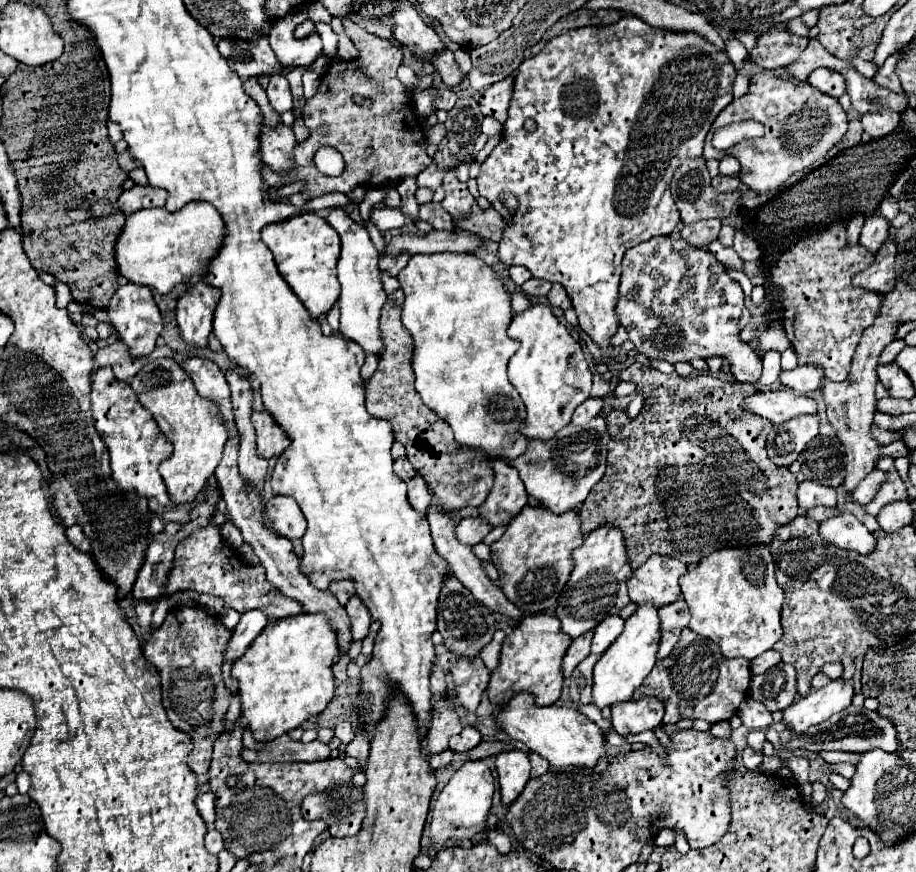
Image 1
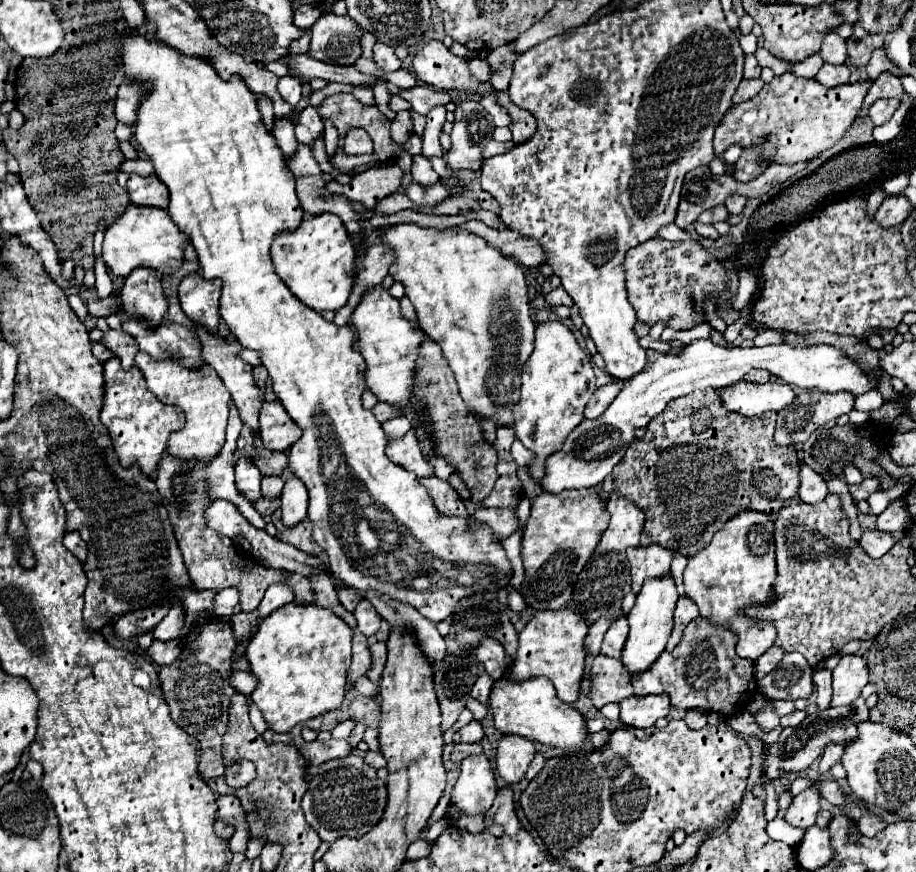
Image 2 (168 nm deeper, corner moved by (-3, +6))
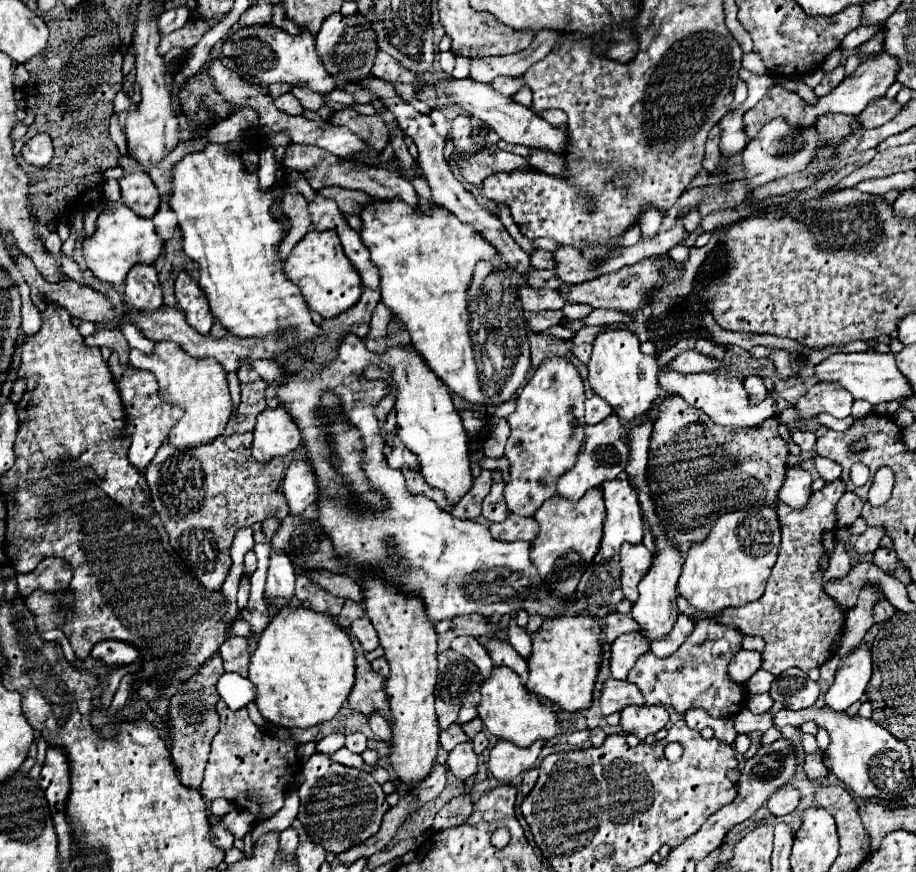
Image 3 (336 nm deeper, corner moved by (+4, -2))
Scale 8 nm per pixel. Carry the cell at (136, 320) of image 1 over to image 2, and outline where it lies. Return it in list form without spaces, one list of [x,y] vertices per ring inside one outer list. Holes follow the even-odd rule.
[[[149,268],[131,272],[121,288],[121,304],[127,316],[139,318],[151,328],[159,326],[167,312],[167,300],[157,274]]]

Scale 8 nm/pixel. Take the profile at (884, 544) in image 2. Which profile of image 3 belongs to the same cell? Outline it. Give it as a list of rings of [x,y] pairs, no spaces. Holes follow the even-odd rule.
[[[878,548],[876,552],[874,552],[874,564],[878,566],[878,568],[882,568],[884,572],[888,572],[888,574],[892,574],[894,570],[896,570],[896,566],[898,566],[898,554],[894,552],[894,550],[886,550],[886,548]]]

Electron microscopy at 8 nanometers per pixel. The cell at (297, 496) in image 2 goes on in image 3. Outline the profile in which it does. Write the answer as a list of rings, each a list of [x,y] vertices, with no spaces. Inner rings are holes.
[[[296,450],[294,460],[286,468],[286,476],[282,480],[282,490],[288,500],[288,506],[294,516],[302,514],[306,506],[318,500],[318,484],[312,472],[312,466],[306,460],[306,454]]]

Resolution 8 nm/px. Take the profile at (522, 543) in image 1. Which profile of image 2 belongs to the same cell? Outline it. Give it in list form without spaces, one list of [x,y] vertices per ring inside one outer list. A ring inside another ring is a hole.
[[[583,488],[583,490],[575,490],[575,492],[565,490],[561,494],[543,492],[541,496],[537,496],[531,504],[529,524],[525,526],[523,540],[521,540],[521,558],[523,558],[523,566],[525,566],[525,580],[521,584],[521,594],[523,594],[525,602],[529,606],[533,606],[535,610],[557,610],[557,608],[565,606],[571,598],[579,572],[583,570],[587,558],[595,550],[599,536],[607,528],[607,524],[609,524],[609,516],[607,516],[605,504],[599,498],[599,492],[595,488],[593,490]]]

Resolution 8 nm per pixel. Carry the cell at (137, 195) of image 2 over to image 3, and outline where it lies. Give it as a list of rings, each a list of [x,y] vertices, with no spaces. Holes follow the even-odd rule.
[[[132,170],[120,178],[122,200],[128,208],[144,218],[152,218],[158,210],[160,196],[148,170]]]

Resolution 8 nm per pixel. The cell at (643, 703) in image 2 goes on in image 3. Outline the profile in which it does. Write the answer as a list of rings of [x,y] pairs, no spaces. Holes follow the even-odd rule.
[[[628,706],[622,710],[622,720],[620,720],[620,726],[624,730],[624,734],[634,734],[638,738],[644,738],[650,736],[650,734],[656,734],[660,728],[664,728],[668,722],[668,710],[664,706]]]

